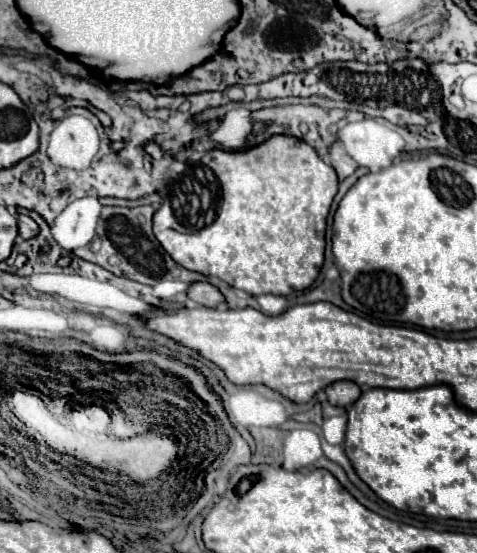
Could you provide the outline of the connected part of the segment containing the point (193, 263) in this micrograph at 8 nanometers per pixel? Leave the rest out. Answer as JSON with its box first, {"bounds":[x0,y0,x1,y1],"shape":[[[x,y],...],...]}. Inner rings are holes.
{"bounds":[154,134,338,296],"shape":[[[274,134],[244,152],[214,148],[182,174],[168,180],[164,200],[154,212],[154,234],[172,260],[188,270],[218,276],[252,296],[288,296],[294,290],[306,290],[322,268],[326,216],[336,190],[338,178],[334,168],[296,136]]]}

